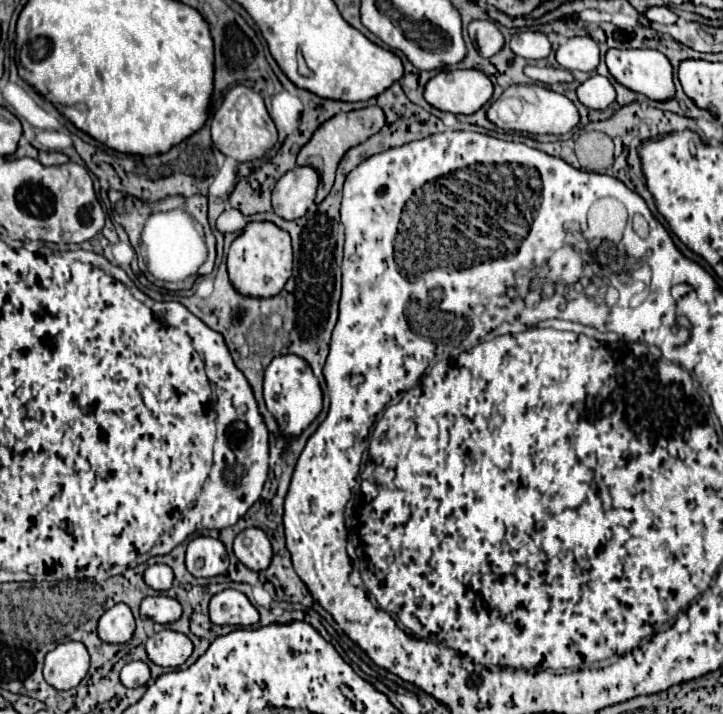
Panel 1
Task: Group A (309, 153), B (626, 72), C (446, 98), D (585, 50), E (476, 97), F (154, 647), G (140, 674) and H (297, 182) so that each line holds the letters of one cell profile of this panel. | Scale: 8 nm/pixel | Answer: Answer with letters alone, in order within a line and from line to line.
A
B
C E
D
F
G
H

